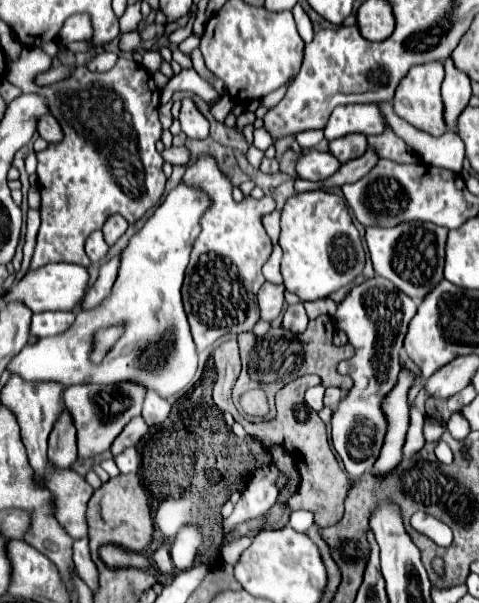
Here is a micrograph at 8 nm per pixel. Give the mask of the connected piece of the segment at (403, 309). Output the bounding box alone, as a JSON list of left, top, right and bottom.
[332,276,416,476]

